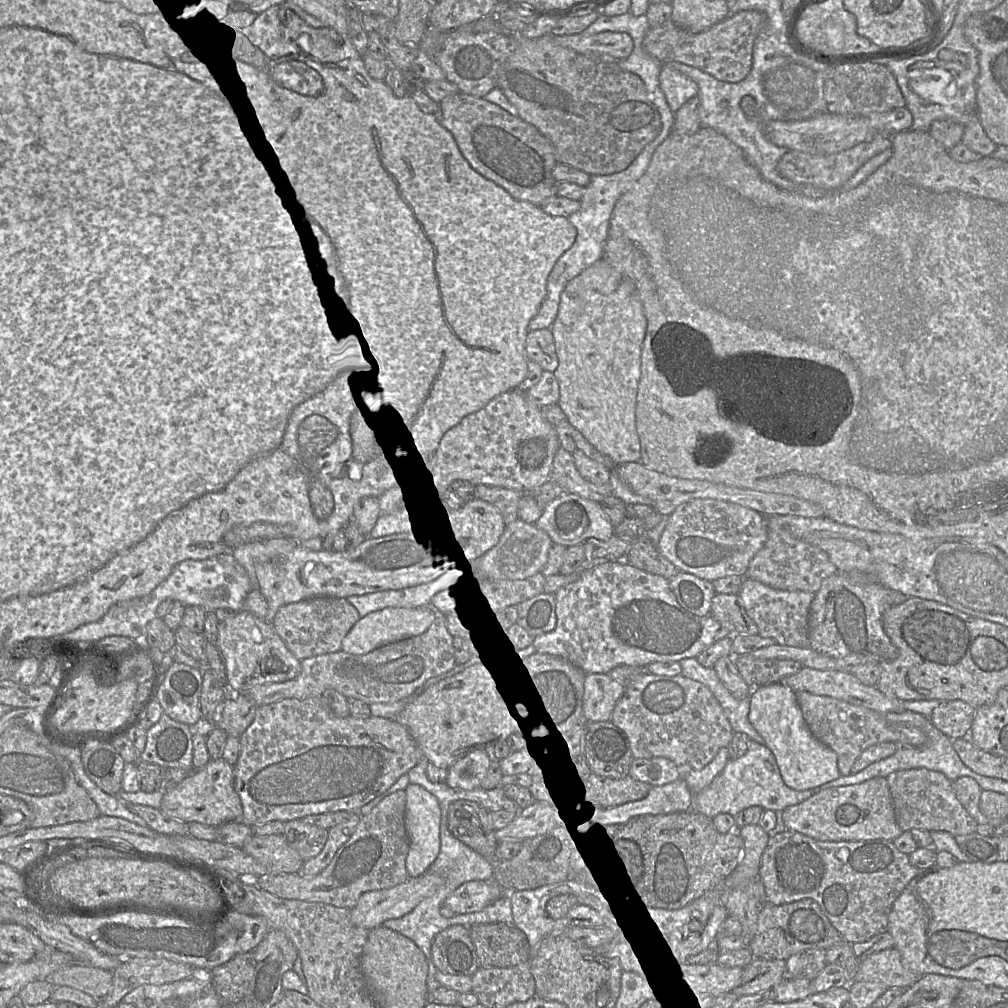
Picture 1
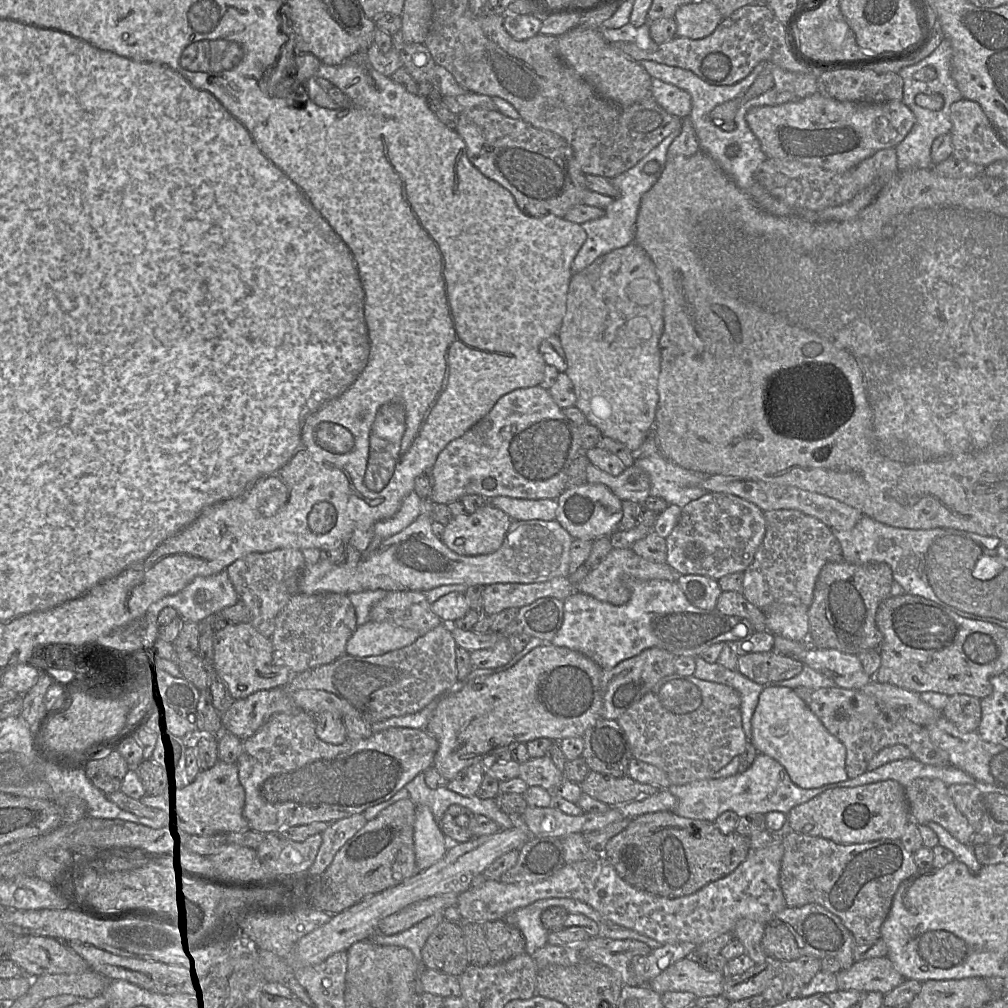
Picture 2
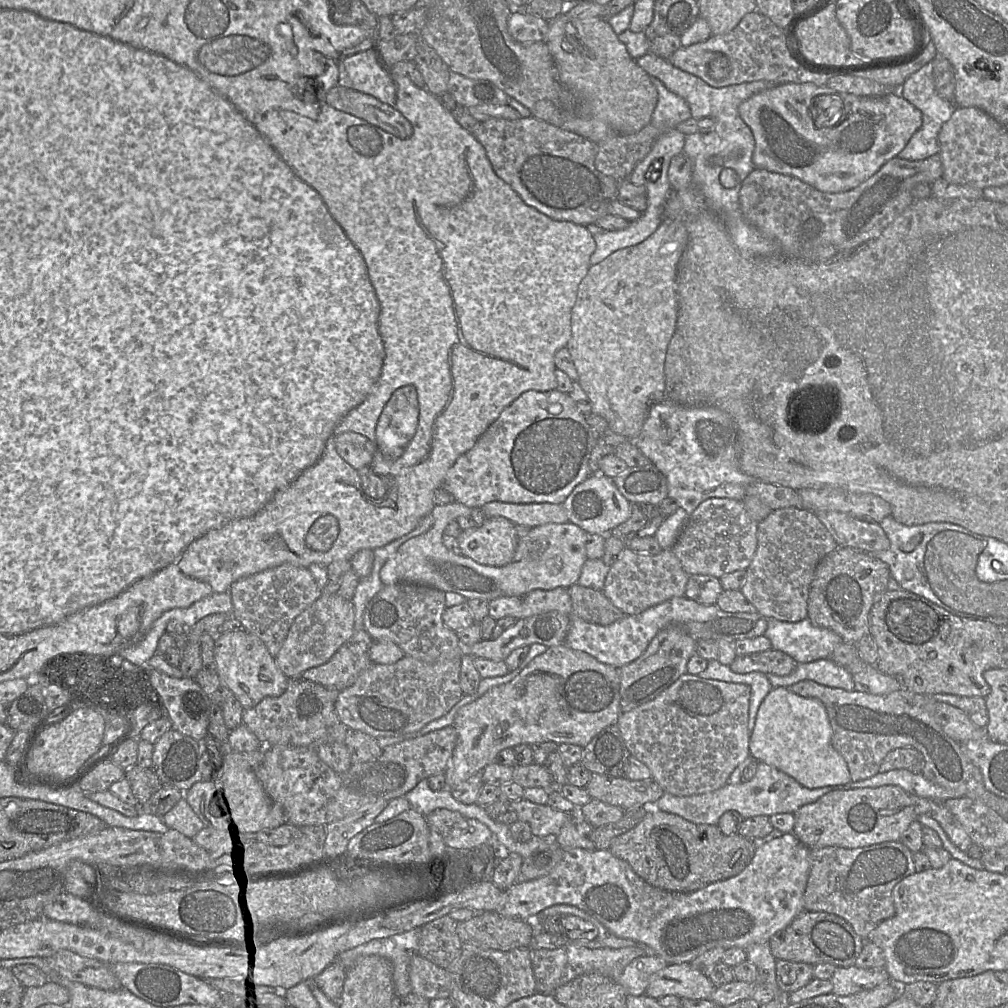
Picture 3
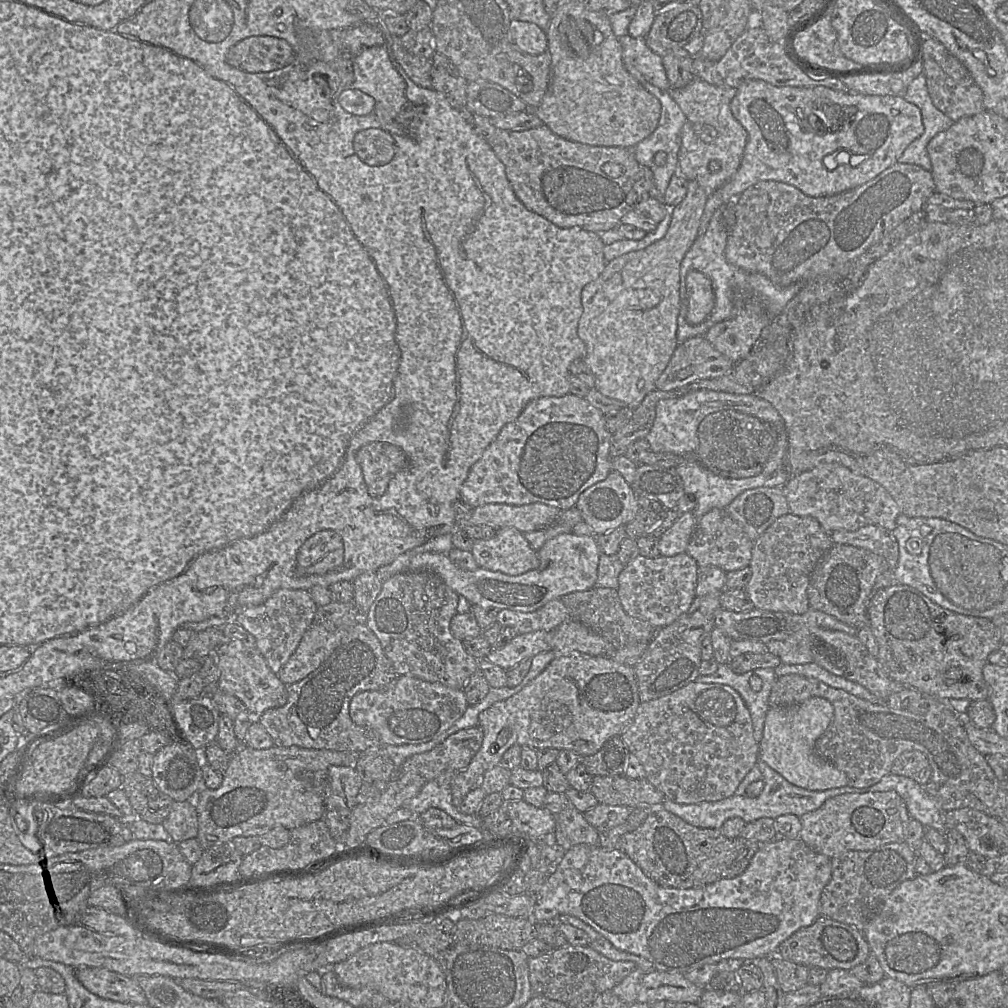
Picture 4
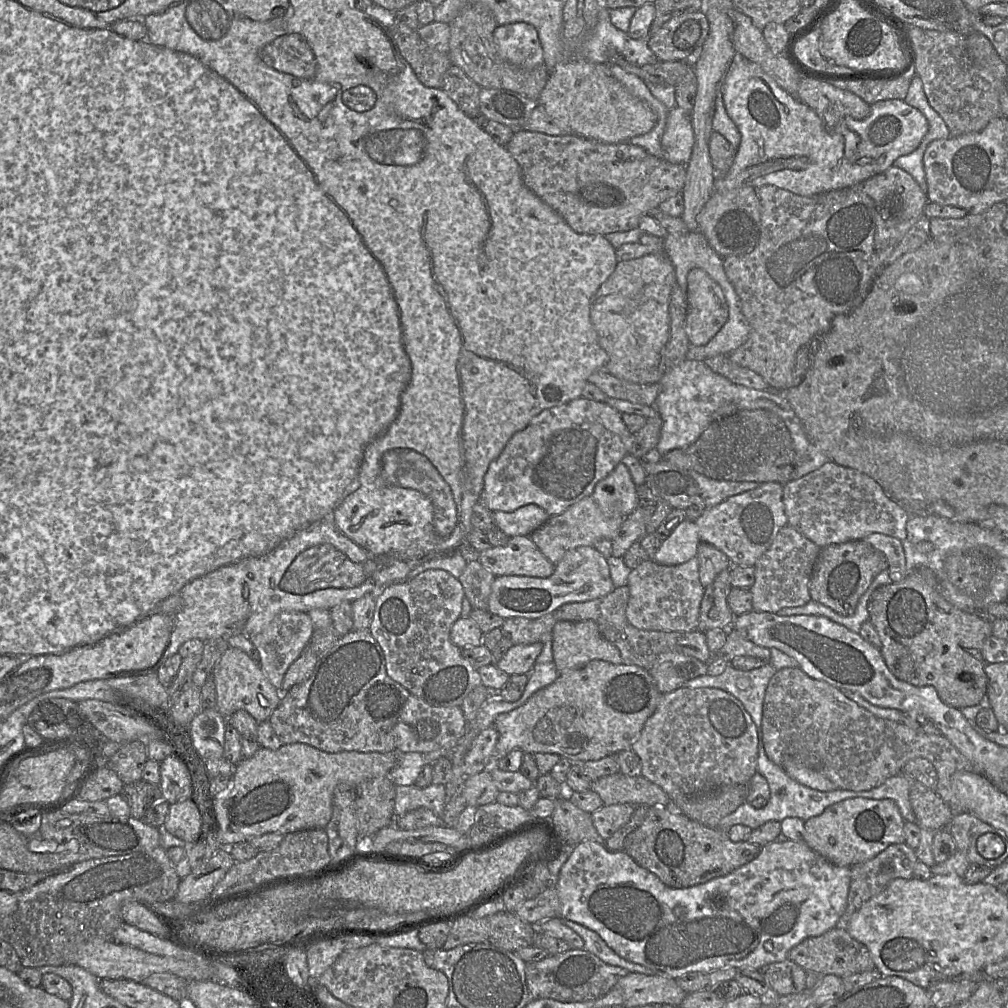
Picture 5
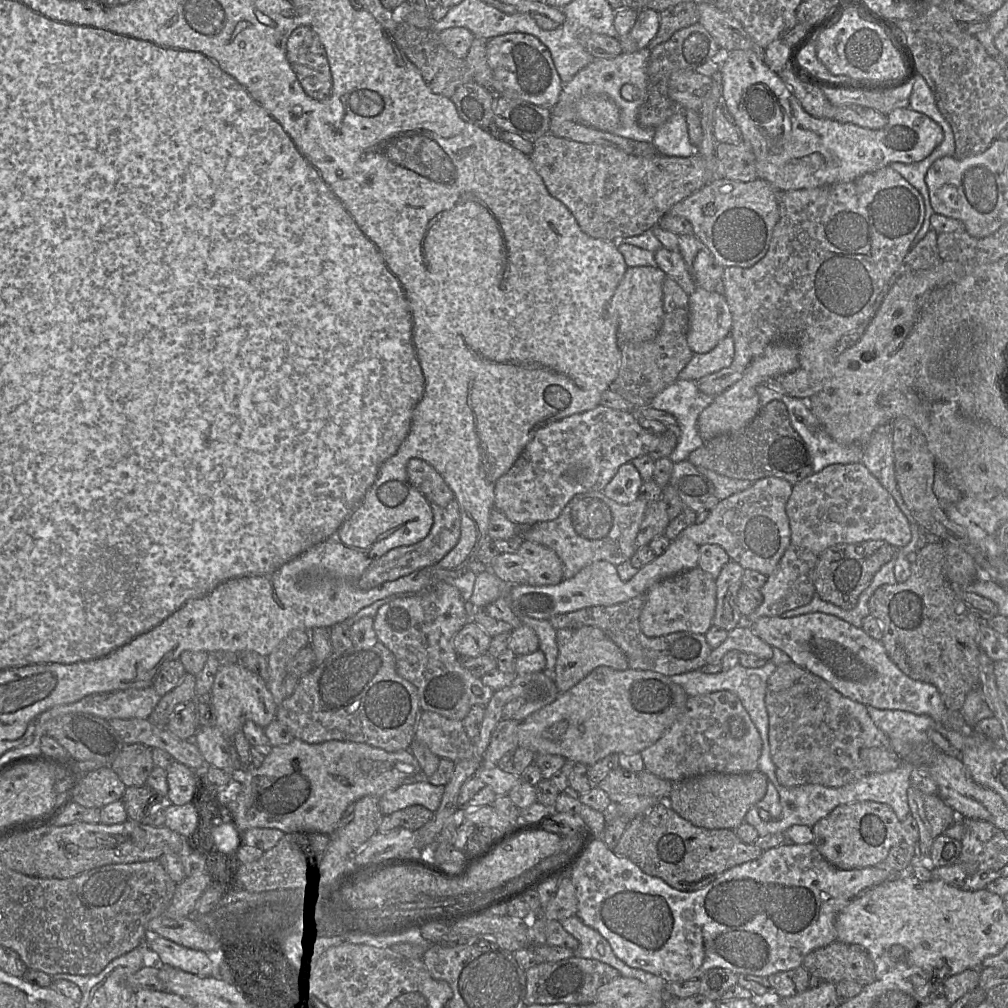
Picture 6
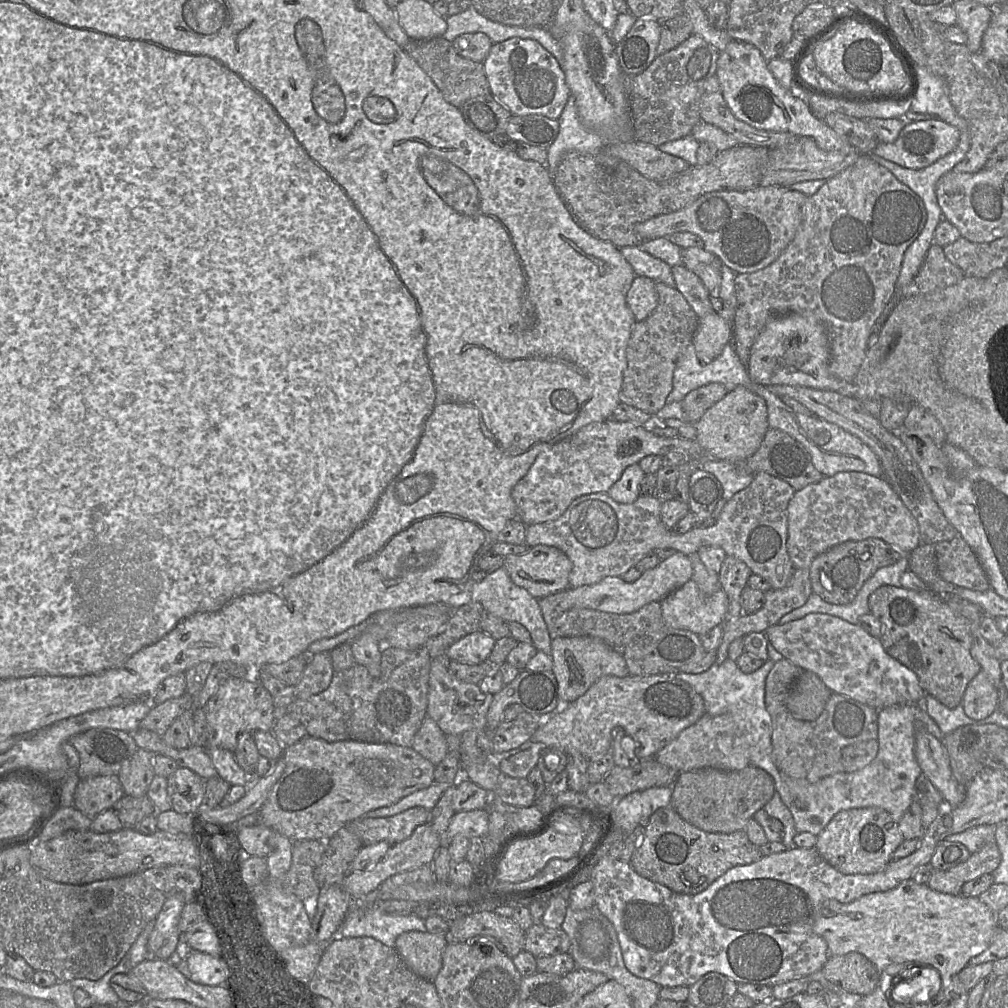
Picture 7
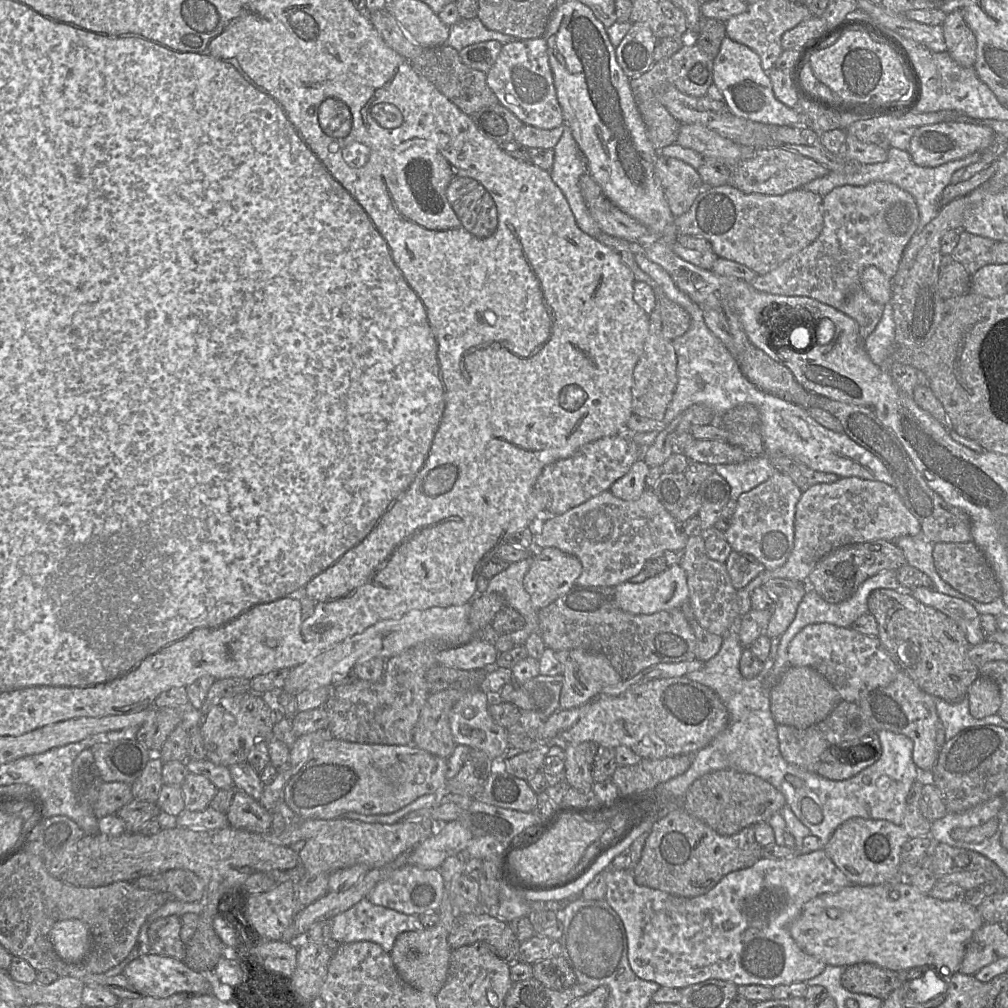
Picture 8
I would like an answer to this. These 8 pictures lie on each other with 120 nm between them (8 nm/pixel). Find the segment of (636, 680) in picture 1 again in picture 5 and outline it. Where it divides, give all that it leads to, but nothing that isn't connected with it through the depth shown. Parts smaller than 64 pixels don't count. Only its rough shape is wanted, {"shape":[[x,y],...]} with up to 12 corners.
{"shape":[[719,688],[661,695],[631,750],[671,798],[748,784],[757,729]]}

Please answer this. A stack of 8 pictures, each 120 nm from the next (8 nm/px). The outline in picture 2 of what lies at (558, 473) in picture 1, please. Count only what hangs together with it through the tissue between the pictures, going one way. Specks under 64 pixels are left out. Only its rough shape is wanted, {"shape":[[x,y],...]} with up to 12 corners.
{"shape":[[632,466],[618,476],[586,468],[586,482],[608,487],[621,501],[639,505],[650,479]]}

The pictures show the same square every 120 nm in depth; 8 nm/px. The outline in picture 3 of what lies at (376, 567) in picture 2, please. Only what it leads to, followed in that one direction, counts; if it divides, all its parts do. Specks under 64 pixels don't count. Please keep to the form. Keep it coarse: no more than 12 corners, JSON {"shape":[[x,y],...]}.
{"shape":[[435,505],[432,525],[381,567],[407,582],[491,601],[577,584],[587,533],[548,523],[496,567],[454,554],[446,526],[470,507]]}

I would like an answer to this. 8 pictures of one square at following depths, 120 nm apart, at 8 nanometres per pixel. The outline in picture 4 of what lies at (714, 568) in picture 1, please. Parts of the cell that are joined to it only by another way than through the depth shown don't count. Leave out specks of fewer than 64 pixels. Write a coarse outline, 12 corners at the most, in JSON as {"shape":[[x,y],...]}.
{"shape":[[725,509],[698,519],[686,553],[699,567],[750,565],[754,541]]}

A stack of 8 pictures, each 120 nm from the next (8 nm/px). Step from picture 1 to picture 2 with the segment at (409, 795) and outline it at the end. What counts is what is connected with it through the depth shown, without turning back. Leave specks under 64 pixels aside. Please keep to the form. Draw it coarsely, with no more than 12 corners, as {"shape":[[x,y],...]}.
{"shape":[[416,805],[419,871],[445,855],[449,840],[431,809]]}

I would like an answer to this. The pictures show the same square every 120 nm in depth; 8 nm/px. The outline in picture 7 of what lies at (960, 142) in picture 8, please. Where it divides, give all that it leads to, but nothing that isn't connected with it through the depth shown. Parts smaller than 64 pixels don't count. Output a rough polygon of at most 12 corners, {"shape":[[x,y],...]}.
{"shape":[[940,119],[906,122],[872,154],[922,169],[957,147],[959,130]]}

